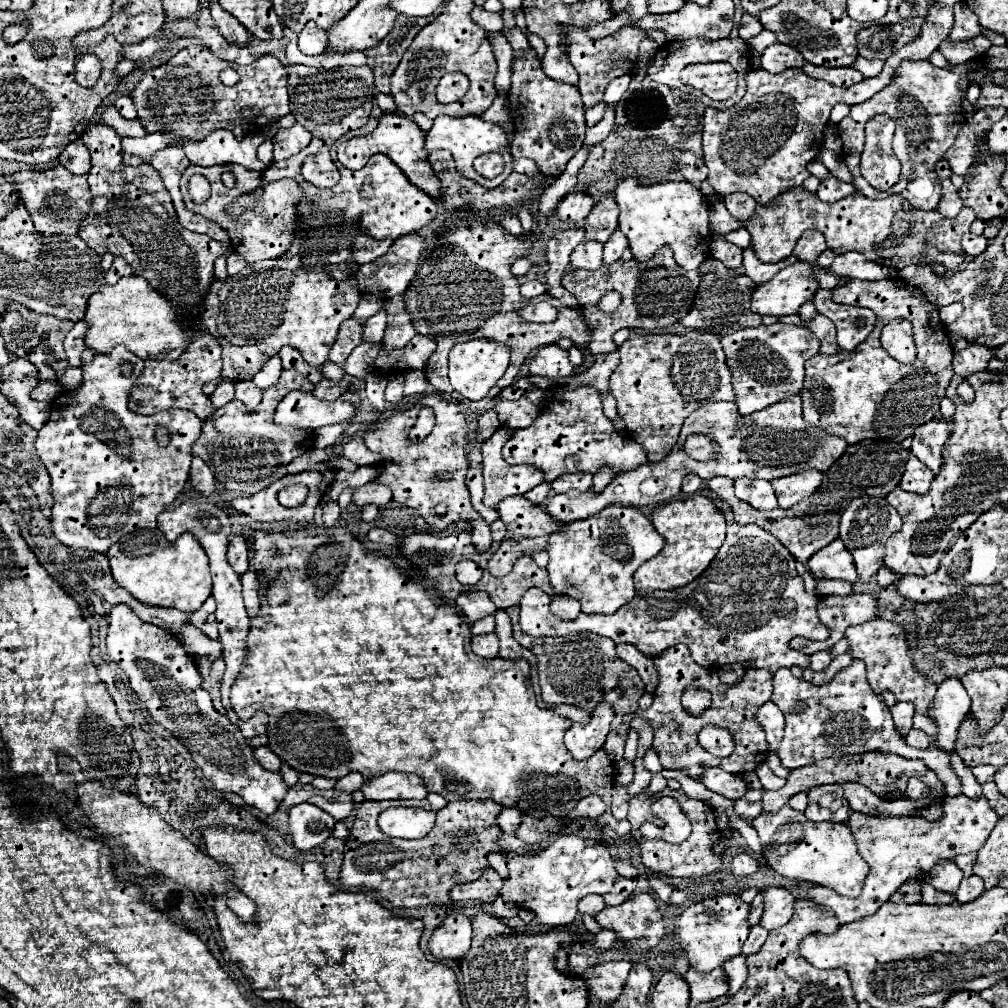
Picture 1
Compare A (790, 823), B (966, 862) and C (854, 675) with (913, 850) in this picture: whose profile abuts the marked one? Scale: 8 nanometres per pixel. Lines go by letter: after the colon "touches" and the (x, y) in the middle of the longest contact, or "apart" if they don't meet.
A: touches (861, 857)
B: touches (965, 854)
C: touches (954, 795)

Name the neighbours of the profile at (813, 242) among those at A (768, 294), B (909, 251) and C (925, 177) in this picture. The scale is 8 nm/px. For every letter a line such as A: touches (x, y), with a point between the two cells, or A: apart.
A: touches (805, 261)
B: touches (806, 231)
C: apart

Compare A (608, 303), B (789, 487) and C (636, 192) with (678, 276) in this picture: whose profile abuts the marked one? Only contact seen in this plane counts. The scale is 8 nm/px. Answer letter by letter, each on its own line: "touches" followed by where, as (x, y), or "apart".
A: touches (613, 291)
B: apart
C: touches (672, 256)

